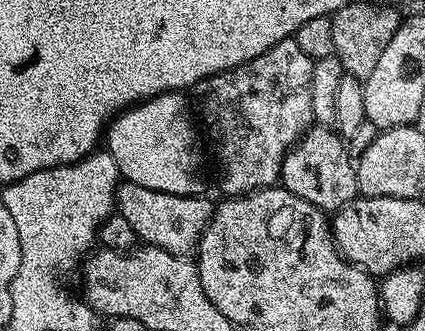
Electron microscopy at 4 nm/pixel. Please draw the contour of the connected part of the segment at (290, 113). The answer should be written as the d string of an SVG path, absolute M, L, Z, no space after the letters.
M289 38L270 46L250 62L207 76L194 85L200 103L198 120L203 131L208 131L225 197L246 196L279 181L286 154L314 124L310 110L311 73L312 59L299 48L295 38Z

